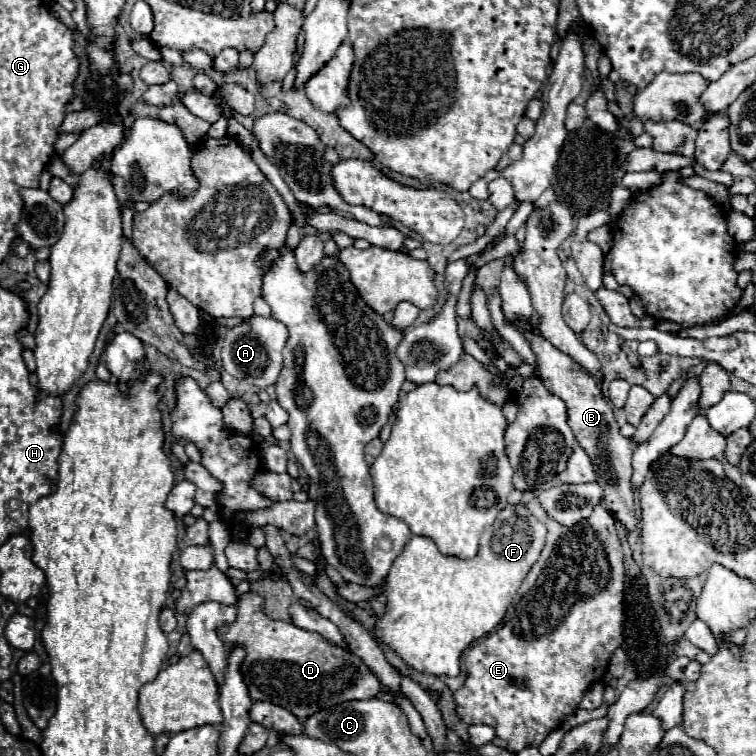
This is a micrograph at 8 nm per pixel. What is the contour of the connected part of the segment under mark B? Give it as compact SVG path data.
M521 331L523 337L531 343L535 355L537 355L537 367L541 373L541 381L549 391L557 397L561 397L567 405L569 411L569 427L575 433L575 439L579 445L589 453L595 473L597 473L597 483L603 489L603 505L607 511L613 513L615 519L619 519L627 529L635 531L639 527L639 505L637 505L637 493L631 485L631 455L635 451L635 445L631 439L625 439L619 435L615 417L613 417L613 405L609 399L603 395L601 387L569 359L569 355L561 355L547 339L543 339L537 331L527 333Z

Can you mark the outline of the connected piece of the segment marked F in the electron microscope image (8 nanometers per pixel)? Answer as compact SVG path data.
M507 505L497 515L495 523L487 527L481 535L479 553L473 559L459 559L453 555L443 555L433 539L423 535L413 535L405 545L401 555L393 561L393 567L387 577L387 613L377 619L377 637L385 641L407 665L417 671L431 675L459 675L459 657L461 653L479 637L495 629L505 617L507 607L513 601L513 595L521 587L525 575L539 559L539 553L545 545L547 527L535 519L525 505Z

